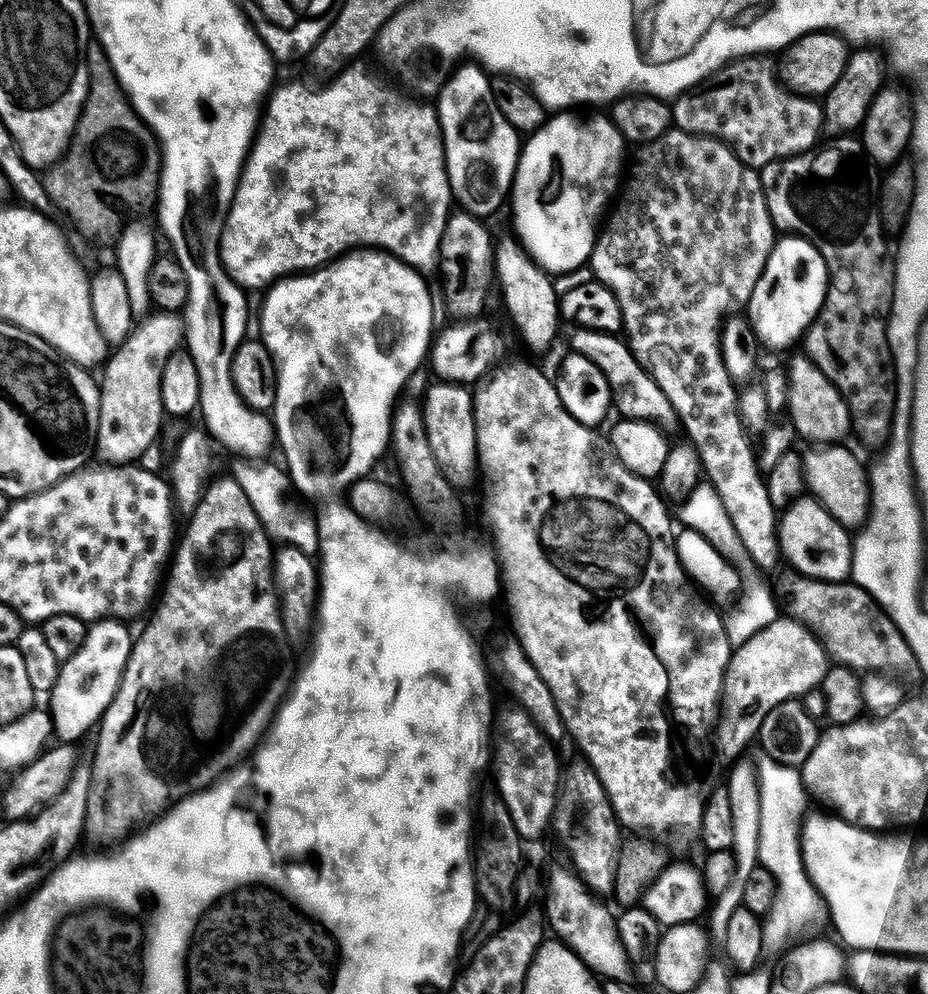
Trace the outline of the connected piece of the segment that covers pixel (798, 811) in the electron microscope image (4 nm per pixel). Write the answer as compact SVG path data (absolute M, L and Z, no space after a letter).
M761 759L758 775L761 810L759 863L774 874L778 889L776 906L763 921L764 926L762 924L763 955L780 958L801 939L799 928L811 922L812 912L822 908L822 897L804 868L802 851L802 825L809 811L810 797L804 790L801 773L777 760Z

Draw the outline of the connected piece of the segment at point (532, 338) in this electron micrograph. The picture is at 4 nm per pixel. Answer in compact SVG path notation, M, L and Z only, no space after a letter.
M504 240L495 245L496 266L495 275L498 277L498 288L504 291L504 304L508 307L508 316L516 323L516 328L520 331L520 336L524 339L524 344L532 352L548 352L552 348L552 343L556 340L556 331L562 328L561 314L558 301L558 291L552 285L553 277L548 275L536 262L529 258L519 243Z

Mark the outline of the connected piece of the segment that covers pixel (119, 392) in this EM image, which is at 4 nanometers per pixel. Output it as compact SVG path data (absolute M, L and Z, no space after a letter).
M152 314L140 328L133 331L123 346L111 353L103 369L104 380L100 384L100 425L96 435L96 452L108 466L132 466L143 461L151 448L157 447L156 439L164 428L166 413L162 402L162 374L165 362L179 351L186 340L186 324L176 314Z

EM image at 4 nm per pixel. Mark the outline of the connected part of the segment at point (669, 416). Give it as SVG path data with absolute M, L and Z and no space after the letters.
M579 329L574 334L573 351L577 355L589 357L606 374L608 384L612 387L613 405L623 419L654 423L668 434L679 431L679 416L670 405L670 400L666 398L666 394L662 393L652 376L636 360L636 356L621 337L584 329Z

